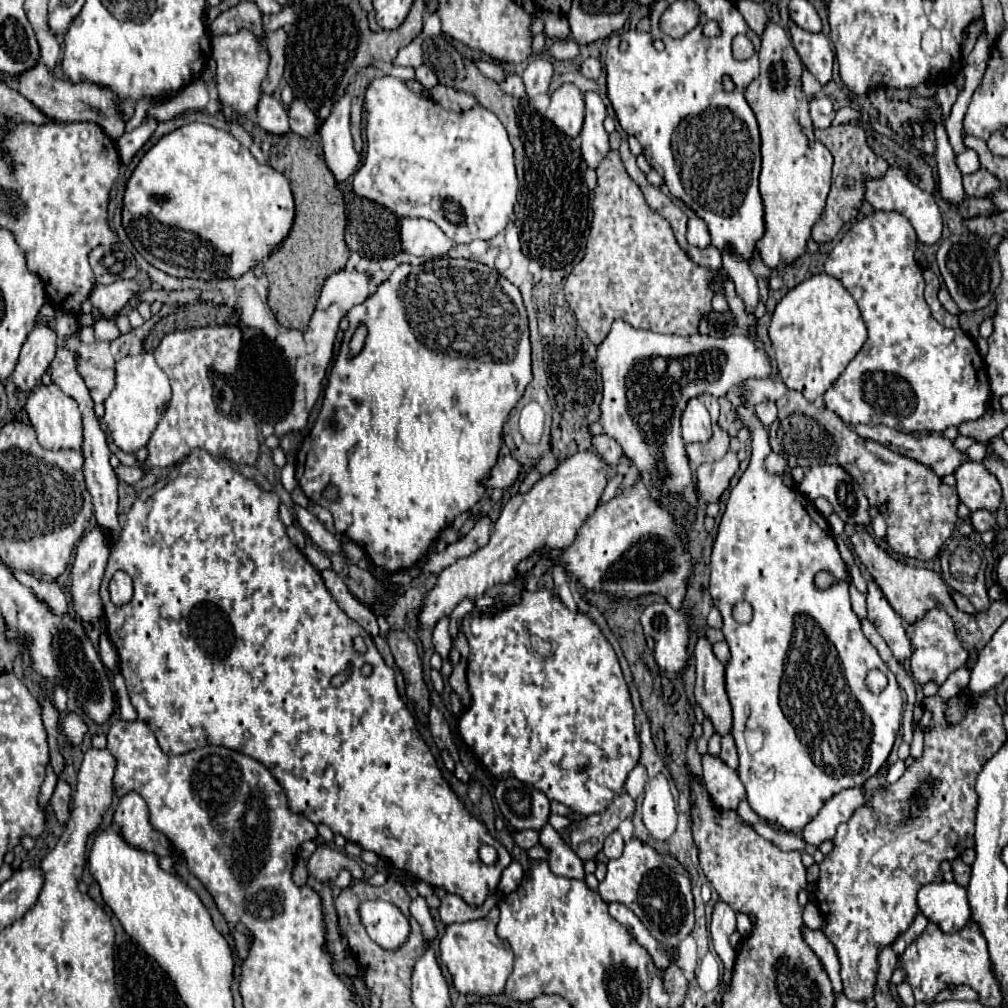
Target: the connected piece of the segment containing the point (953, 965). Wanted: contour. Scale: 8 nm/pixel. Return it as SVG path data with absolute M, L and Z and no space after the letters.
M969 921L967 927L963 927L955 935L947 935L935 923L929 923L927 931L903 951L903 955L899 957L899 967L907 973L907 983L911 985L917 1003L931 1003L935 995L949 983L975 989L979 993L981 1005L999 1007L1003 1003L999 985L991 971L987 943L973 921Z

